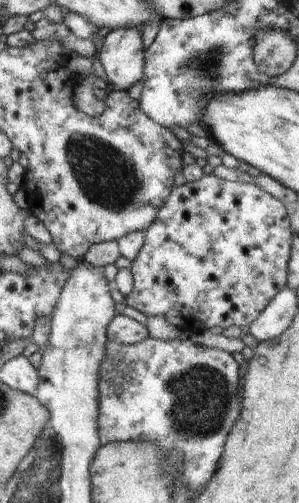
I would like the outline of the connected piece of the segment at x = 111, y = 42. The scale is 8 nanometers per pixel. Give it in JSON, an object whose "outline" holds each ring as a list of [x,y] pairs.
{"outline":[[[114,28],[98,51],[108,83],[118,91],[128,91],[143,78],[145,48],[140,28]]]}

